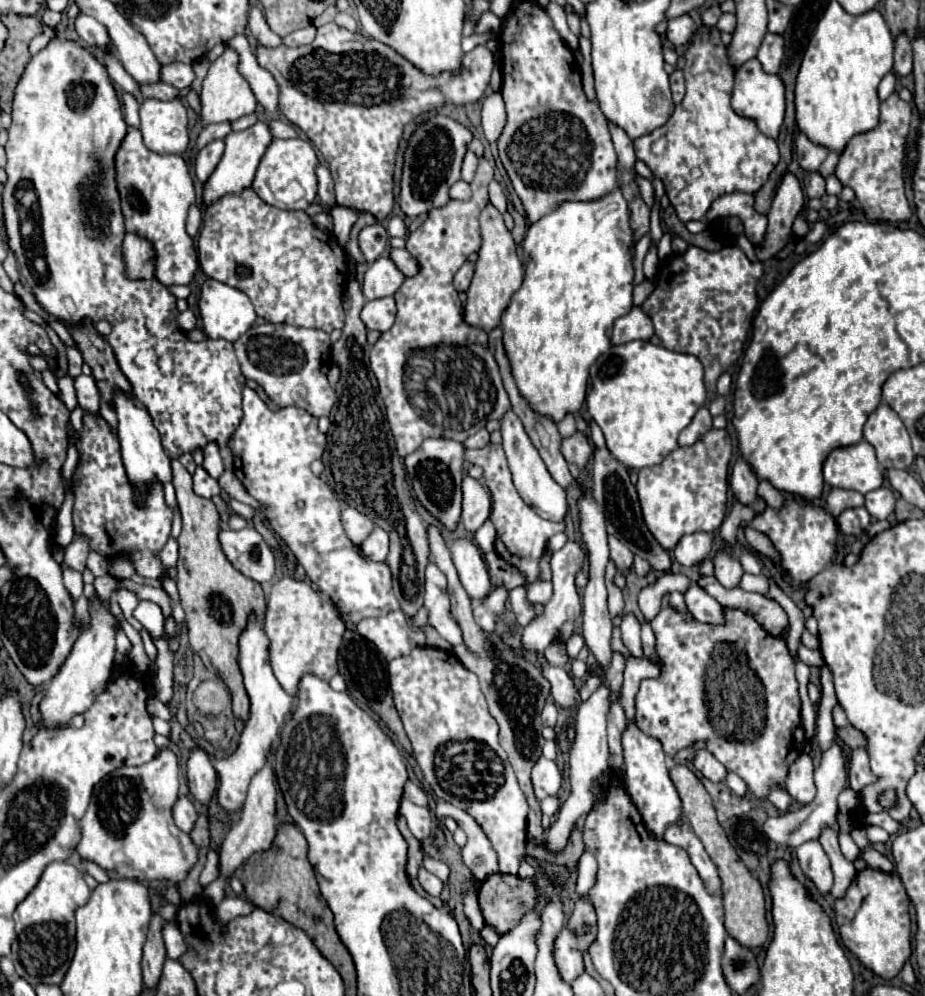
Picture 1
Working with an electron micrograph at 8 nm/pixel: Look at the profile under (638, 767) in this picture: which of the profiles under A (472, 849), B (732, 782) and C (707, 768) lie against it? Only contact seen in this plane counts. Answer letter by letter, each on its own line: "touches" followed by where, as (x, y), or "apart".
A: apart
B: apart
C: apart

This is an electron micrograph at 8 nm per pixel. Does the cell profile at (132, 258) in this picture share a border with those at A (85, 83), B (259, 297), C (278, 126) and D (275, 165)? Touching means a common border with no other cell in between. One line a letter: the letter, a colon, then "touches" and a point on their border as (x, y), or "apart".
A: touches (123, 264)
B: apart
C: apart
D: apart

